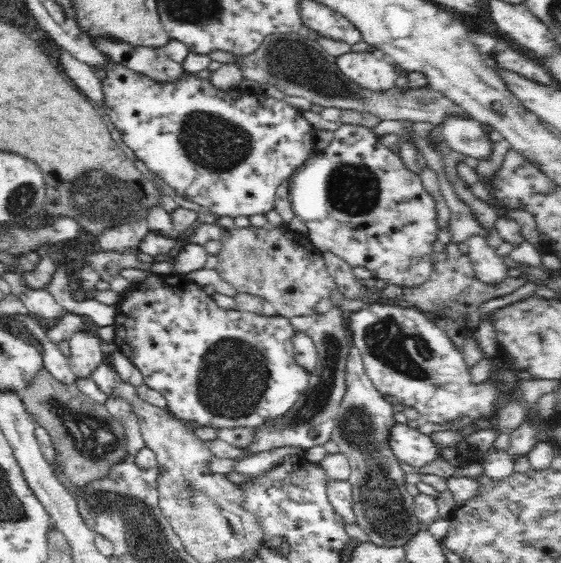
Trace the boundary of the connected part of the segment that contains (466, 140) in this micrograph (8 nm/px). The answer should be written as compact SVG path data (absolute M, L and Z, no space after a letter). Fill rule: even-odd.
M451 117L437 129L453 151L469 159L491 161L495 142L491 141L488 133L480 125L481 122L475 119Z

